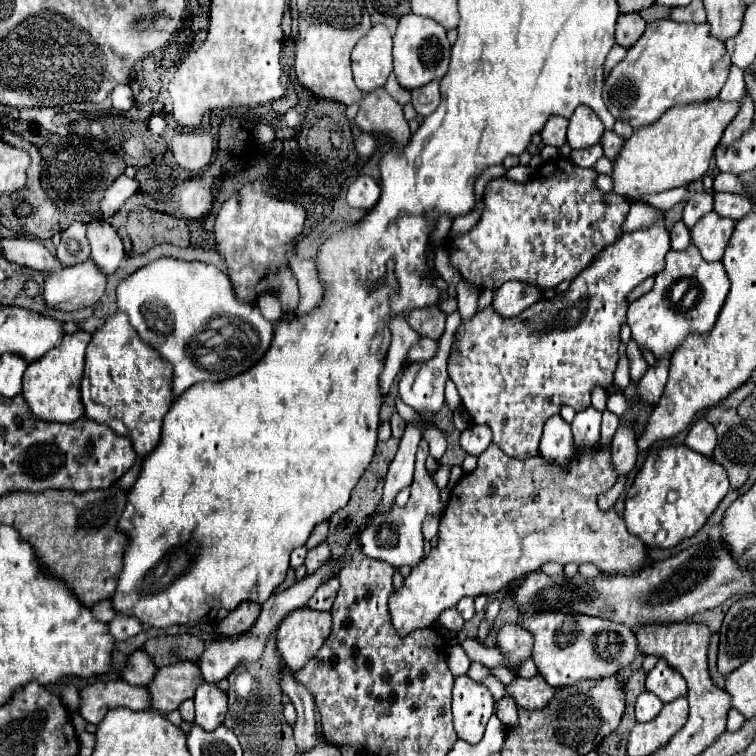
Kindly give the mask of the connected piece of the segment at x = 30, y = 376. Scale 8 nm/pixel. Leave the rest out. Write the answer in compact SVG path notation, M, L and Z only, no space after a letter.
M74 332L66 334L66 340L54 348L54 352L48 352L48 356L42 356L42 360L34 360L34 364L28 364L24 372L24 388L22 396L26 398L32 414L46 422L62 422L70 424L84 416L84 404L80 396L80 382L84 376L84 352L90 342L92 334L88 332Z

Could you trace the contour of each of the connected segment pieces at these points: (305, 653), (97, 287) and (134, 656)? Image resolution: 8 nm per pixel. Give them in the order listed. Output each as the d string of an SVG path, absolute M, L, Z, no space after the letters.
M300 608L298 612L290 612L290 616L286 616L286 620L282 620L282 624L278 626L278 640L276 640L276 648L278 648L284 664L292 672L302 670L324 644L324 640L330 634L330 628L332 628L330 612L318 612L318 610L310 610L310 608Z
M92 260L64 268L44 280L44 302L54 310L76 312L92 306L104 294L106 276Z
M136 650L128 656L126 666L118 672L120 678L132 686L146 686L154 678L156 666L144 650Z

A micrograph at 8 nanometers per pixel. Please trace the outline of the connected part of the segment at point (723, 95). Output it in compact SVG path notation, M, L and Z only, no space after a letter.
M736 66L730 68L730 76L722 88L722 92L718 94L720 100L724 102L734 102L734 100L742 100L746 92L746 84L744 84L744 72Z

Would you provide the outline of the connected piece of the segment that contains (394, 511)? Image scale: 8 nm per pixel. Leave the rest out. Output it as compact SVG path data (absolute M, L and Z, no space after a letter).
M422 440L416 453L410 500L406 506L394 504L394 508L390 508L390 512L386 512L386 516L378 516L378 520L370 520L370 524L366 524L366 532L362 532L362 552L366 556L388 562L392 566L408 564L412 568L424 558L422 520L426 516L438 516L440 514L440 492L434 486L434 480L428 476L428 470L424 466L426 456L428 456L428 442Z

